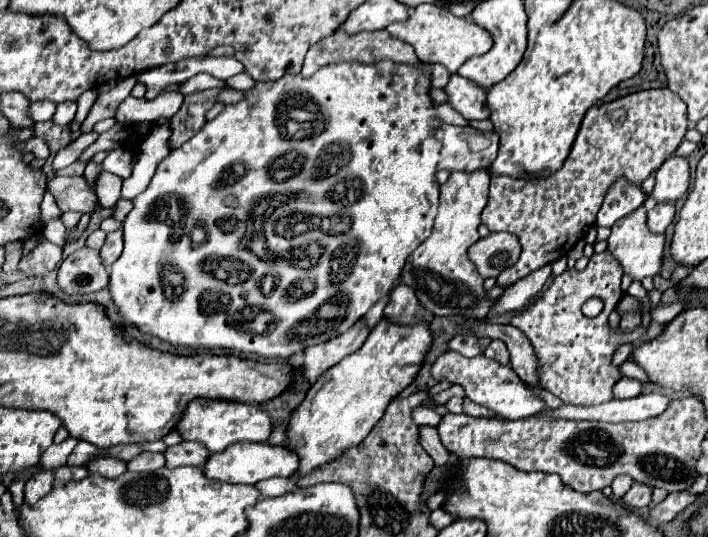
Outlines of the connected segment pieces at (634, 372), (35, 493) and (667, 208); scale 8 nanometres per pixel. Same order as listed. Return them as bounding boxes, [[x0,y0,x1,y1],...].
[[620,360,648,382],[24,468,54,504],[648,204,674,234]]

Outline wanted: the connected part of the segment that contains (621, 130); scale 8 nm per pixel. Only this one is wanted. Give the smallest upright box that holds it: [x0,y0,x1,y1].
[482,88,686,288]

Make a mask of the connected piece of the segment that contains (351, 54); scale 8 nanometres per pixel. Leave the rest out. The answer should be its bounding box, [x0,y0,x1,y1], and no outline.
[302,30,422,78]

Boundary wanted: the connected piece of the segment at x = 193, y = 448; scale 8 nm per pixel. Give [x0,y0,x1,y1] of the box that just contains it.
[164,442,208,468]

